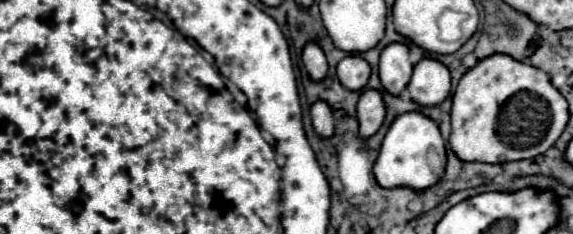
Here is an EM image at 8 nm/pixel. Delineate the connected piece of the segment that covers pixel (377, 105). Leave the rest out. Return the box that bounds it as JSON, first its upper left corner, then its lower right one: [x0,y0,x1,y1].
[357,89,385,137]

